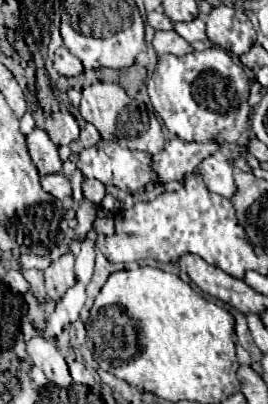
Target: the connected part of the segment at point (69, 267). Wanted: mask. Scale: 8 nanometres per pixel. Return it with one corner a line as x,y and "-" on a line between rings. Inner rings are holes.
63,254
57,262
53,262
45,270
45,290
51,300
59,300
65,294
65,290
75,284
73,264
75,264
73,254

